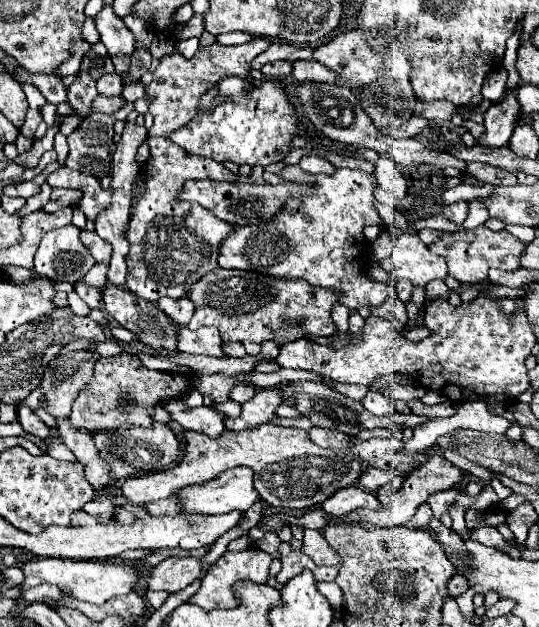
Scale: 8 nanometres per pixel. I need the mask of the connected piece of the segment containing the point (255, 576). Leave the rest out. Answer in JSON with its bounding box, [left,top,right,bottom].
[190,548,272,610]

